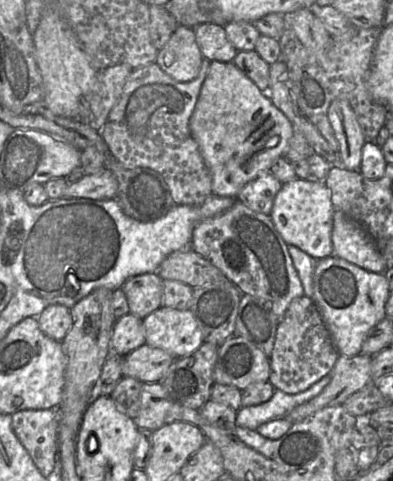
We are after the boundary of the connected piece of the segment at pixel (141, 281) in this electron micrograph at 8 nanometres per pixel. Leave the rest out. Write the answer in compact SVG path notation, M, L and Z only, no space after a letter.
M147 273L129 278L122 286L129 314L143 320L162 307L163 280L157 273Z

